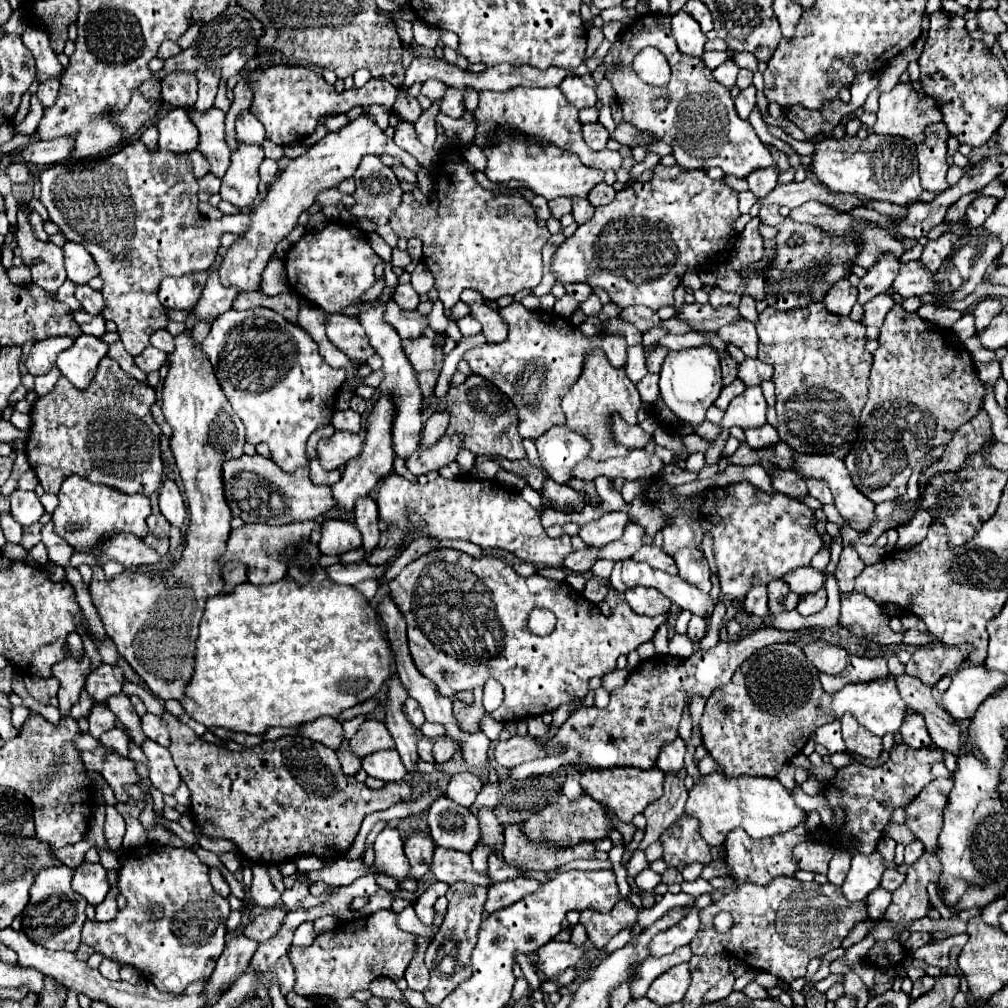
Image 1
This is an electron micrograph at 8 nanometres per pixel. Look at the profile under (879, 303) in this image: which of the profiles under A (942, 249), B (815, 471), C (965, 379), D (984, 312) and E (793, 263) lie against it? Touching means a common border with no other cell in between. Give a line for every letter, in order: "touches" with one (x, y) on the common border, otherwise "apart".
A: apart
B: apart
C: touches (886, 315)
D: apart
E: apart

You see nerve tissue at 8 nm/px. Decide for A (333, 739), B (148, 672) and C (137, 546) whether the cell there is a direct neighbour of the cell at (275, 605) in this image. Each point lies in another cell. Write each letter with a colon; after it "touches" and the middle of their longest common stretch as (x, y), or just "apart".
A: touches (319, 717)
B: touches (195, 642)
C: apart

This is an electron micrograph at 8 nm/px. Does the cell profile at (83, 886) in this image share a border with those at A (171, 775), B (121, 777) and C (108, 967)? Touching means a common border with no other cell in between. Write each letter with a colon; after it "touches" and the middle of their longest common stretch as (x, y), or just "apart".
A: apart
B: apart
C: apart

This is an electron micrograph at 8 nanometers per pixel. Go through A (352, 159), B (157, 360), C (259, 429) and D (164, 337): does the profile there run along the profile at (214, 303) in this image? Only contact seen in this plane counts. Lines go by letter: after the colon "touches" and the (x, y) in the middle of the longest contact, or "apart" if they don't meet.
A: touches (221, 283)
B: apart
C: touches (222, 314)
D: apart

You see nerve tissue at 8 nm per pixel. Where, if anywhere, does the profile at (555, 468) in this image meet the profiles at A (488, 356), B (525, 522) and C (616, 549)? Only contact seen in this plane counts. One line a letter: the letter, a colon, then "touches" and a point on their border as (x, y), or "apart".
A: touches (549, 429)
B: apart
C: apart

